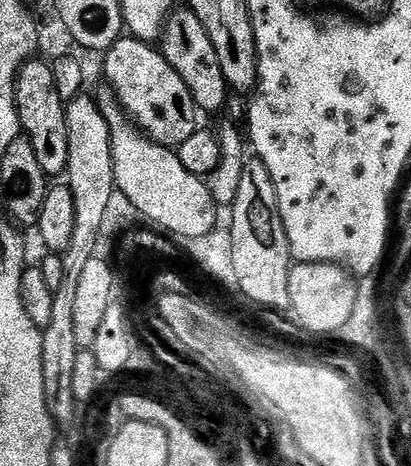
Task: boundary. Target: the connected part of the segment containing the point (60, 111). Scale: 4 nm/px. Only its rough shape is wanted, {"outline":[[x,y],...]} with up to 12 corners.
{"outline":[[51,63],[16,75],[20,131],[50,178],[67,170],[65,100]]}

